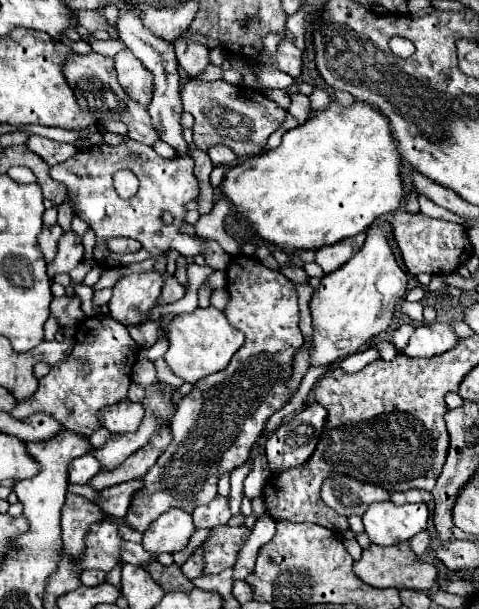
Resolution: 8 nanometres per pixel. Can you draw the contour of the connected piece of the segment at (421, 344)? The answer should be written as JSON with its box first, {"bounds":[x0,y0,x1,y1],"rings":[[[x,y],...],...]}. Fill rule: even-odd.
{"bounds":[396,322,460,358],"rings":[[[432,322],[416,326],[406,348],[404,350],[396,348],[396,352],[406,354],[410,358],[432,358],[454,348],[458,340],[460,338],[456,336],[450,322]]]}

